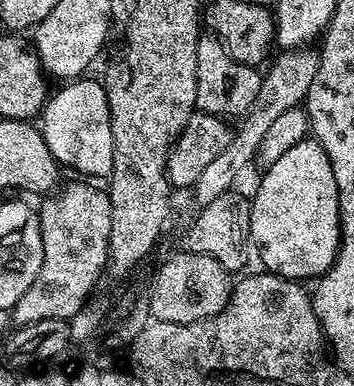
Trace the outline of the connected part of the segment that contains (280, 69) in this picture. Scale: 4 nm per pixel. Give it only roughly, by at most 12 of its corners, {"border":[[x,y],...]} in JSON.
{"border":[[287,50],[229,146],[193,186],[198,205],[230,191],[273,122],[307,97],[318,51]]}

